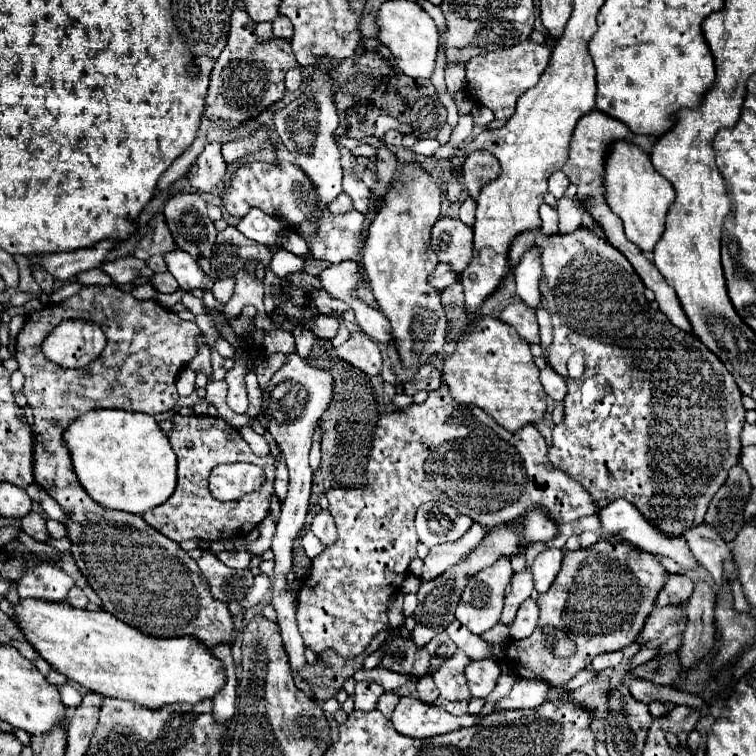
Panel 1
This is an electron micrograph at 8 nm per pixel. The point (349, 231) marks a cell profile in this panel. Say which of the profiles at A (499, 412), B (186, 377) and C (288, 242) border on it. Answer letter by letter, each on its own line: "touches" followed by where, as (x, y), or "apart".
A: apart
B: apart
C: touches (308, 245)

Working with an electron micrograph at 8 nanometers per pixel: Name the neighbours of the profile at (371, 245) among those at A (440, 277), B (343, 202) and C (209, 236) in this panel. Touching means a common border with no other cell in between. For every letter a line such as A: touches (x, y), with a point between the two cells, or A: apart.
A: touches (429, 277)
B: apart
C: apart

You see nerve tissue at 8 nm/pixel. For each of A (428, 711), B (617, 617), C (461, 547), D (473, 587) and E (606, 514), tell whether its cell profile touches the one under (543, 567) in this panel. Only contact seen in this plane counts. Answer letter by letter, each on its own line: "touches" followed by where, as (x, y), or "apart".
A: apart
B: touches (556, 575)
C: apart
D: apart
E: apart

